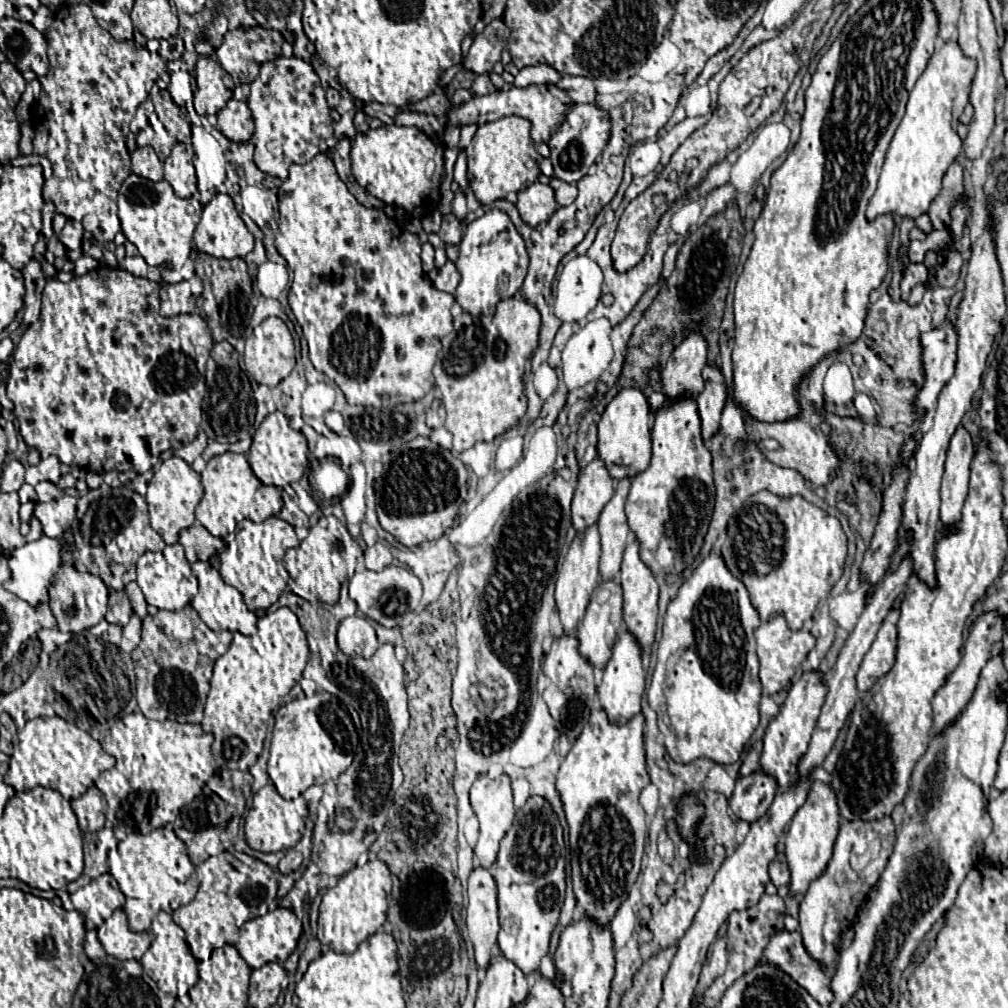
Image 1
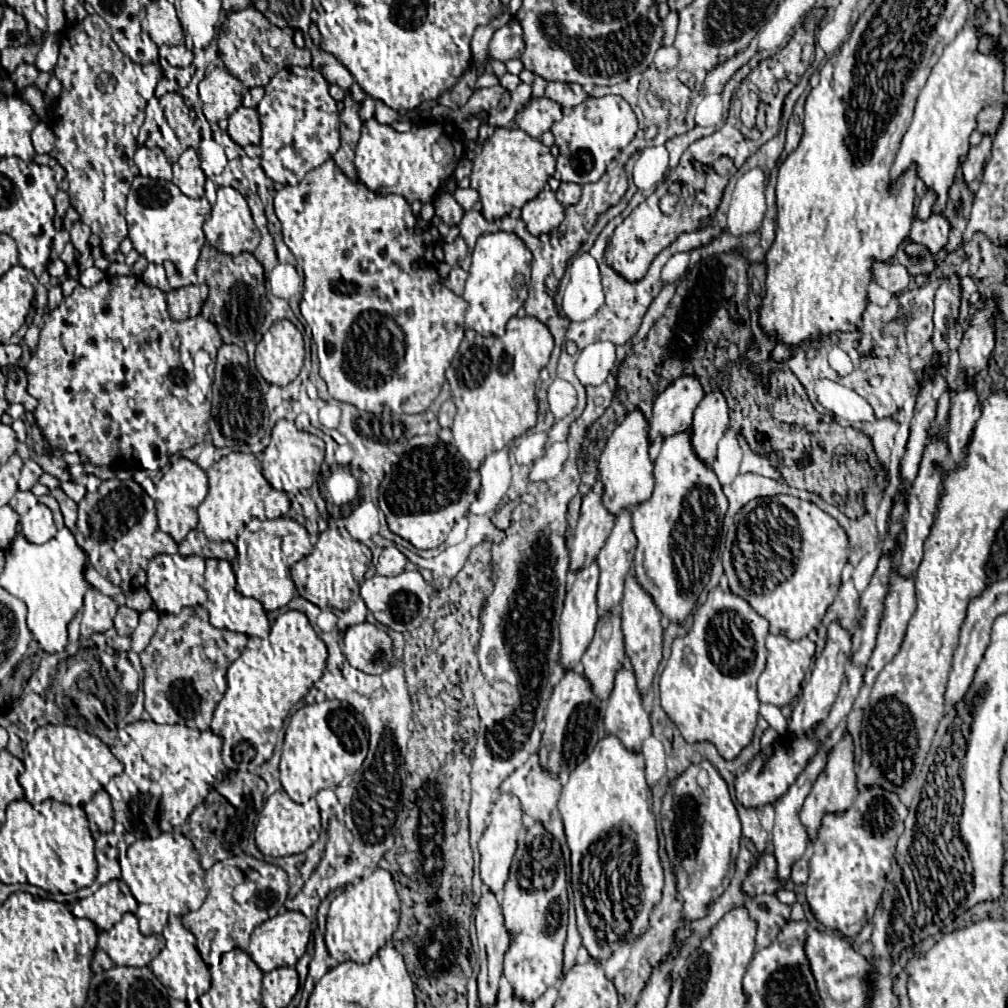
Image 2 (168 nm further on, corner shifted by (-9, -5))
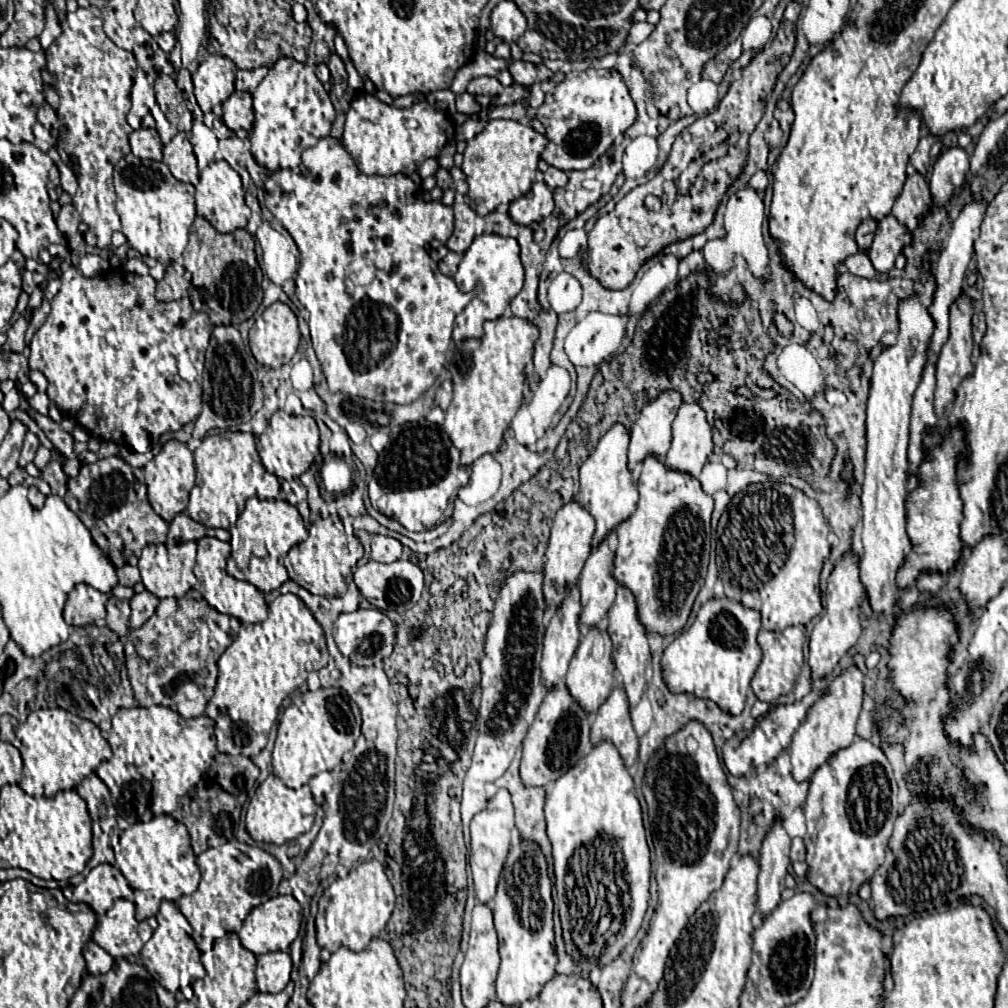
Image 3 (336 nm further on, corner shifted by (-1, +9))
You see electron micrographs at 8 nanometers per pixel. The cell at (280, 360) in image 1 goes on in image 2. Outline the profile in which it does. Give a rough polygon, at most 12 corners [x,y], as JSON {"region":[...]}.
{"region":[[290,320],[258,342],[262,378],[290,384],[304,364],[304,340]]}

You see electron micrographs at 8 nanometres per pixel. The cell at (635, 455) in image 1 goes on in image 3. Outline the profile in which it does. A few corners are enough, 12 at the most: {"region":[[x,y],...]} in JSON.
{"region":[[614,424],[580,468],[594,546],[638,504],[630,430]]}

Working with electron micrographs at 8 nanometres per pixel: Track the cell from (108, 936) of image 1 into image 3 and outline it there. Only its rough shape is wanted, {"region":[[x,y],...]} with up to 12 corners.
{"region":[[114,902],[92,932],[114,958],[138,956],[150,936],[134,902]]}

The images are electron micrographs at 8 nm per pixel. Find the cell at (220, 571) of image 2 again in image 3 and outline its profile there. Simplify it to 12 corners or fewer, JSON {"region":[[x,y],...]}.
{"region":[[198,540],[194,574],[204,600],[250,624],[268,606],[250,582],[226,574],[230,544]]}

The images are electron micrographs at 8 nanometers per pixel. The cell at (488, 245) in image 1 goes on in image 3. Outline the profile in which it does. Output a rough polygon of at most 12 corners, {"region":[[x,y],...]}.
{"region":[[476,236],[454,282],[482,292],[456,317],[453,340],[482,338],[522,290],[514,238]]}

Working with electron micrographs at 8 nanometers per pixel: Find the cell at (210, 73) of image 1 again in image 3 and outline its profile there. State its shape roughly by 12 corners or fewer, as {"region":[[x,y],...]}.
{"region":[[208,56],[192,74],[194,96],[210,112],[234,92],[236,64]]}

